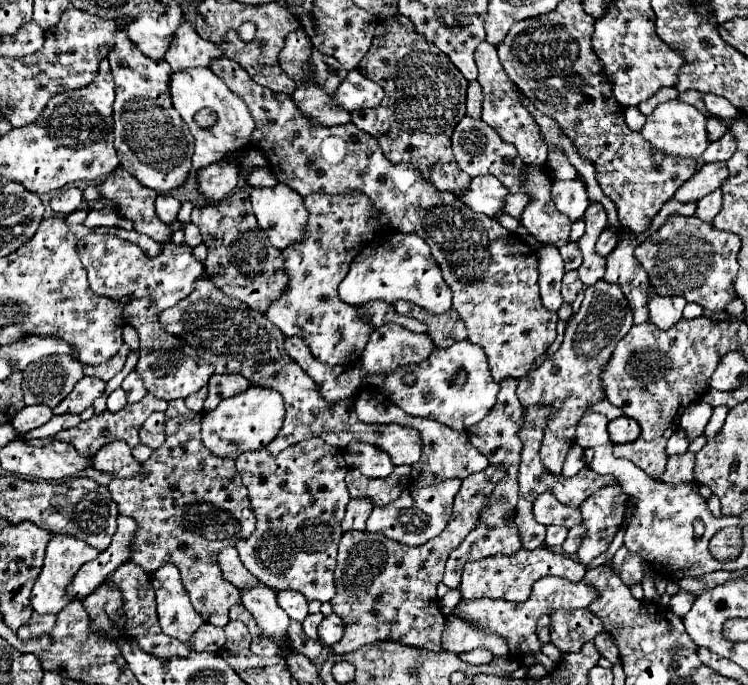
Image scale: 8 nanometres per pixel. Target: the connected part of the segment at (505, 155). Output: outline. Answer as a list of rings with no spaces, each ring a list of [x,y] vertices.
[[[464,117],[456,125],[456,129],[452,133],[452,151],[454,151],[454,157],[456,157],[458,165],[460,165],[460,169],[464,173],[468,173],[470,177],[478,177],[478,175],[494,175],[494,177],[498,177],[512,191],[508,195],[508,199],[506,199],[504,213],[520,219],[520,213],[526,207],[528,197],[520,189],[522,179],[518,179],[518,173],[522,169],[522,161],[520,161],[516,149],[512,149],[512,145],[504,145],[504,141],[500,141],[500,137],[496,137],[496,131],[488,129],[488,125],[484,125],[484,121]]]

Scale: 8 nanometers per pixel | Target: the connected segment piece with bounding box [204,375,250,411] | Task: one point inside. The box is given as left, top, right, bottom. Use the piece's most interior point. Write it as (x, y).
(220, 386)

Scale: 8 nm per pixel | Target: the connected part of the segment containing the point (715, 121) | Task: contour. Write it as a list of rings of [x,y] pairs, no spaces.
[[[710,115],[708,117],[708,139],[710,141],[716,141],[716,139],[720,139],[728,129],[726,129],[726,125],[724,125],[724,119],[720,119],[720,117],[714,117],[714,115]]]

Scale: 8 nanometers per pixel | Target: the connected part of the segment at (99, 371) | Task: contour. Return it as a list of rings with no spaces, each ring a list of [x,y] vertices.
[[[122,345],[120,351],[116,353],[116,357],[112,357],[110,361],[100,363],[100,365],[84,365],[84,375],[98,377],[98,379],[102,379],[102,381],[110,381],[110,379],[124,367],[128,353],[130,353],[128,345]]]

